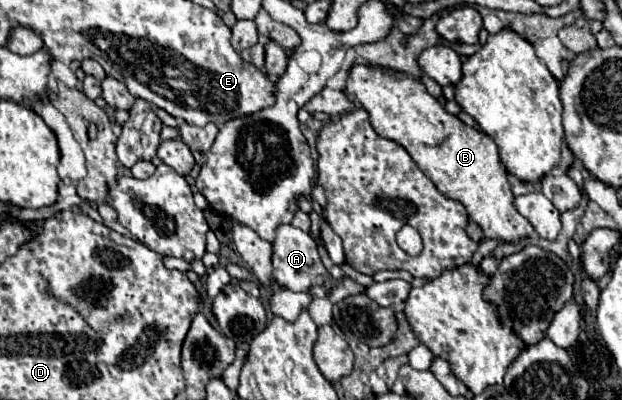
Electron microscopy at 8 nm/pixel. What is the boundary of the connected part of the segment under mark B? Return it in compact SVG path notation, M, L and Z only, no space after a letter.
M355 64L347 76L345 94L349 102L359 102L369 112L371 126L379 136L401 144L447 198L459 200L467 208L469 218L481 226L485 238L517 242L533 234L527 218L513 206L515 196L499 168L495 142L449 114L419 80L409 76L397 78L379 66Z

